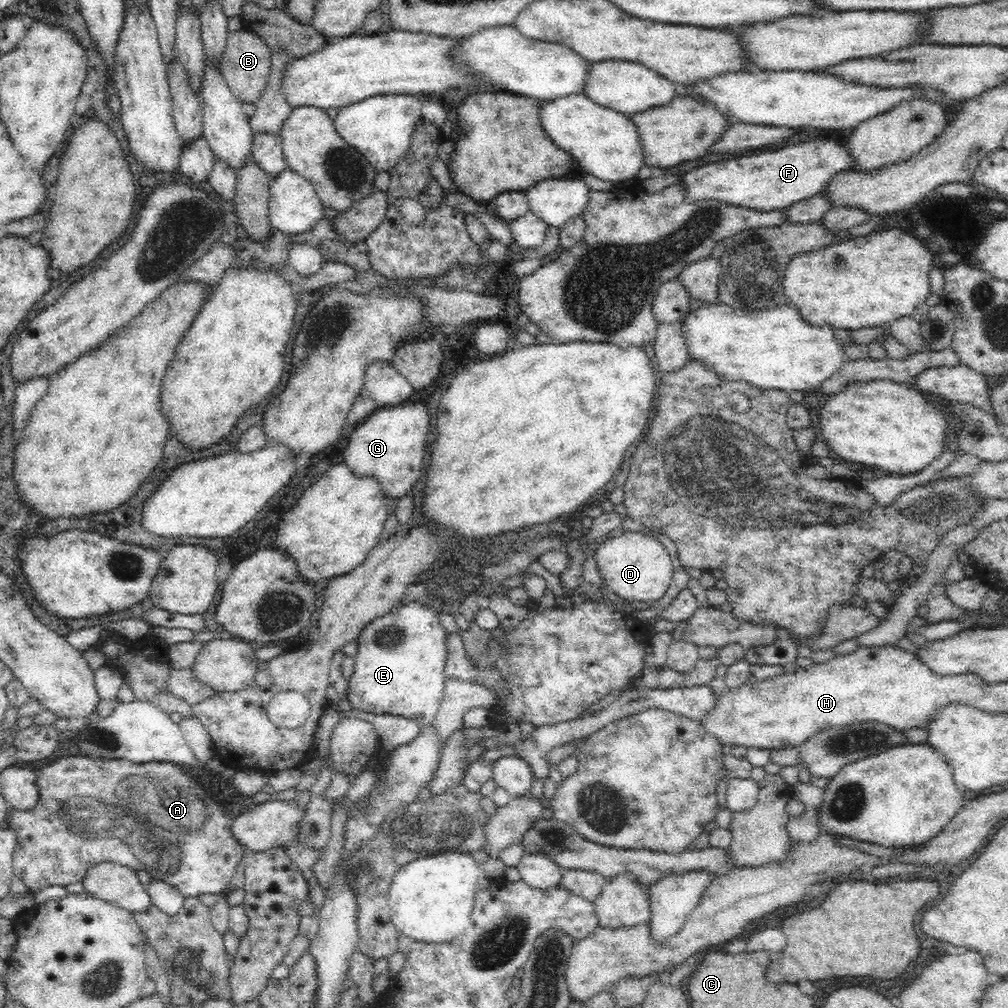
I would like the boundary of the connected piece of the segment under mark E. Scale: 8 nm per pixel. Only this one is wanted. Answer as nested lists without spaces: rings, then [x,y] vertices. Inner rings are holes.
[[[416,601],[394,607],[384,616],[370,621],[356,638],[355,667],[347,680],[347,699],[352,708],[372,714],[393,714],[411,718],[421,727],[431,725],[443,697],[447,634],[438,620],[438,612]]]

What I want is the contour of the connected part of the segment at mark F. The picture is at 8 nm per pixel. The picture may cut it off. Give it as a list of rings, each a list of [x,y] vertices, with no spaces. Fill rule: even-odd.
[[[826,137],[799,140],[794,145],[787,145],[777,150],[771,150],[751,156],[731,156],[730,159],[708,163],[705,166],[696,167],[681,176],[681,184],[686,185],[686,201],[694,202],[714,199],[724,203],[734,204],[744,208],[752,208],[757,211],[782,211],[791,204],[800,200],[806,200],[810,196],[822,193],[822,190],[830,184],[830,180],[838,174],[854,166],[854,157],[848,153],[846,145],[842,142]]]

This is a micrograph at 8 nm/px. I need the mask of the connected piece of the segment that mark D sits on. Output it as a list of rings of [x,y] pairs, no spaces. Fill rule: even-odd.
[[[624,531],[621,536],[602,540],[594,546],[592,555],[605,586],[628,602],[660,601],[673,579],[673,559],[666,547],[640,531]]]

